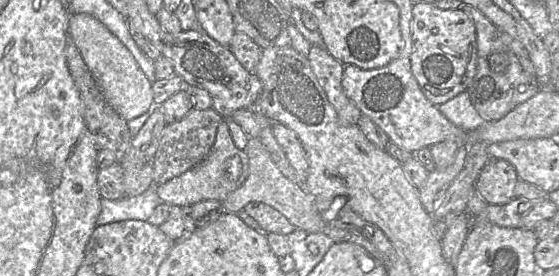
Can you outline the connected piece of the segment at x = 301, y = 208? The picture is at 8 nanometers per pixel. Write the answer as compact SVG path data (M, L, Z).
M249 138L244 151L249 160L249 174L243 184L221 202L225 212L238 213L249 202L262 202L283 214L296 229L307 233L325 233L327 225L316 210L314 196L309 194L302 184L290 181L281 173L260 139Z

